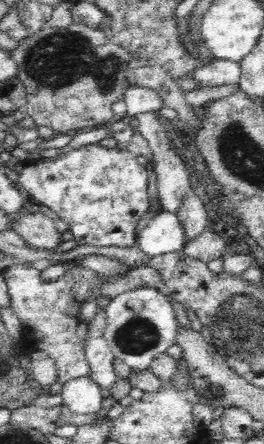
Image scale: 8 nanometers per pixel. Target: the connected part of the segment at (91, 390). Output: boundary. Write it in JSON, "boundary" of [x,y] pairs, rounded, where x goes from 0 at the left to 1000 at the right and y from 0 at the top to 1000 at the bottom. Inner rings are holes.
{"boundary":[[[333,847],[258,856],[254,860],[242,860],[235,869],[235,910],[303,935],[352,932],[383,923],[386,917],[398,917],[413,910],[413,903],[402,903],[390,896],[383,878],[386,874]]]}

